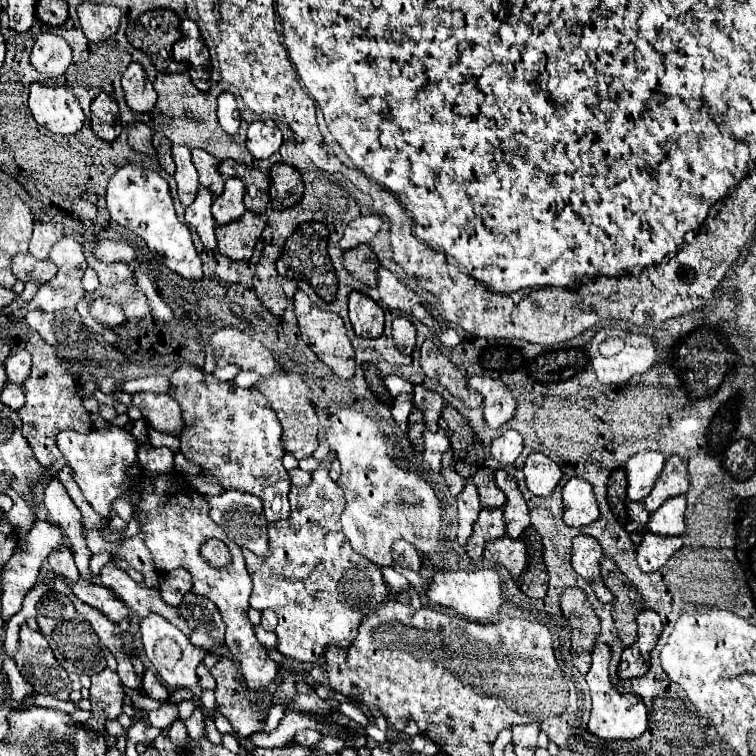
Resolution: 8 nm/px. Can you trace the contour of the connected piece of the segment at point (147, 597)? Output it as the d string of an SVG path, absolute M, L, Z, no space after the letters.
M111 560L109 564L105 564L105 568L101 570L99 578L101 578L103 586L111 588L141 618L149 616L149 612L159 614L165 620L169 620L173 626L177 626L179 630L183 630L187 636L191 636L191 628L185 624L179 608L169 606L161 598L159 590L151 590L145 584L133 582L125 570L121 570L121 568L115 566L115 560Z

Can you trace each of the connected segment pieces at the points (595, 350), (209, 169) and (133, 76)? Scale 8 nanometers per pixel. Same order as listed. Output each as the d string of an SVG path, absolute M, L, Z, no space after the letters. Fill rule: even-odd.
M613 326L613 328L597 332L591 338L591 342L589 342L589 360L591 360L591 366L595 370L595 376L597 376L599 384L621 386L623 382L627 382L635 374L643 374L643 372L647 372L653 366L653 362L657 360L657 344L649 336L639 336L639 334L625 332L625 330L619 330L617 326ZM607 338L619 338L623 342L623 348L621 348L619 354L615 354L615 356L601 356L599 344L605 342Z
M191 150L191 154L193 154L193 164L195 164L197 172L199 172L201 186L205 186L213 196L219 196L223 192L223 184L225 184L223 176L217 170L219 160L213 158L205 150Z
M137 62L129 64L129 68L123 74L121 86L125 92L125 102L133 112L139 112L139 114L151 112L157 96L153 92L153 84L147 80L143 68Z

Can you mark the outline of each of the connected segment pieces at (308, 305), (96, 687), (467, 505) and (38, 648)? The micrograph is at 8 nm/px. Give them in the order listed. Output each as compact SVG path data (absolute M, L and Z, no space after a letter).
M297 292L295 294L295 300L293 300L293 306L295 306L295 316L297 316L297 322L299 322L299 330L301 330L301 338L305 344L309 344L309 348L317 354L317 358L321 362L325 362L339 378L351 378L353 372L355 372L355 360L353 360L353 346L347 338L347 332L345 332L345 326L343 326L343 320L331 312L325 312L325 310L319 310L305 292Z
M105 668L103 672L91 676L91 718L81 728L99 732L107 740L109 748L117 746L117 736L109 736L103 726L123 714L123 698L125 686L115 670Z
M467 480L463 492L457 496L457 540L461 546L467 544L469 536L471 536L471 528L473 522L477 520L477 514L481 512L481 504L479 504L479 494L475 492L475 484L471 484L471 480Z
M27 624L19 628L19 648L15 662L35 692L51 694L59 700L69 700L67 672L55 660L45 636L31 630Z

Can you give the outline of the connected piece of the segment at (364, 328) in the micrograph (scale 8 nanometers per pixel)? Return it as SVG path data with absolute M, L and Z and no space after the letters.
M351 292L349 320L355 334L361 338L377 338L383 332L383 310L363 292Z

